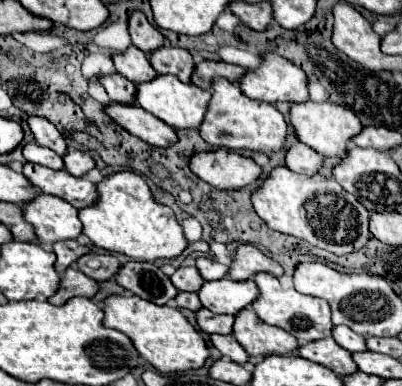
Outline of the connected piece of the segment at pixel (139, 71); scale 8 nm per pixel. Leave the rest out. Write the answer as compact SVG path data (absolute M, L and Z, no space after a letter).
M129 45L129 49L125 53L115 53L111 55L117 73L125 75L129 81L133 83L143 83L143 81L151 81L151 77L157 77L155 69L151 67L147 55L137 49L135 45Z

